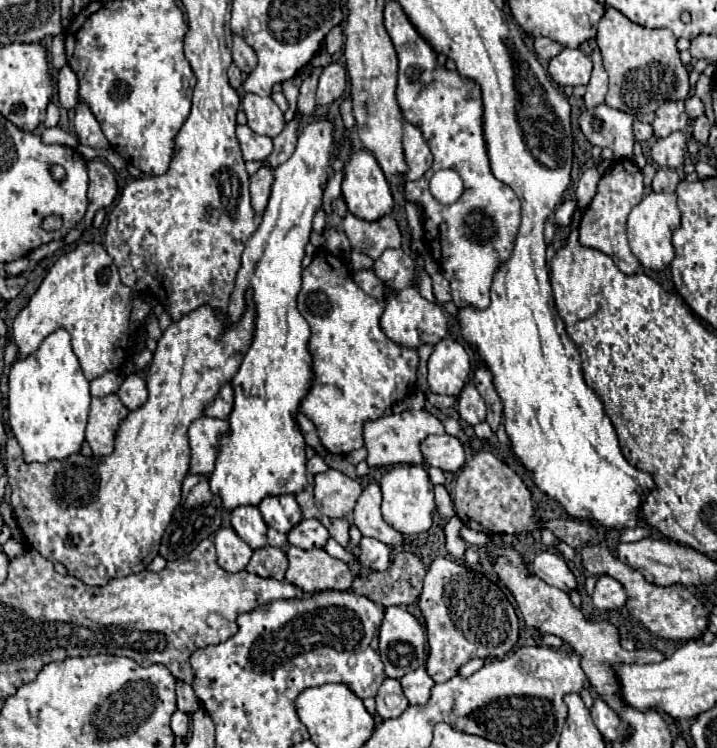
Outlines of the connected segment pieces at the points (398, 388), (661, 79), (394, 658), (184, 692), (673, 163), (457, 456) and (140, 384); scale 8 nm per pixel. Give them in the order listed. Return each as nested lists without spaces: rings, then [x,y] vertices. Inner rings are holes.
[[[319,252],[313,262],[303,270],[303,286],[297,296],[297,310],[311,326],[311,338],[307,348],[313,358],[313,380],[301,400],[301,412],[311,418],[317,428],[319,440],[323,438],[323,446],[331,454],[347,456],[349,452],[363,446],[363,432],[359,432],[363,422],[373,422],[413,390],[419,364],[417,350],[401,348],[383,334],[379,318],[385,310],[385,302],[367,296],[353,282],[345,262],[335,258],[333,254]]]
[[[605,8],[603,18],[597,24],[597,44],[603,56],[603,66],[609,74],[609,92],[605,96],[605,104],[611,108],[617,108],[621,112],[629,112],[633,116],[655,112],[663,102],[679,102],[689,96],[689,74],[683,62],[679,60],[679,50],[675,46],[677,38],[671,30],[659,28],[649,30],[635,22],[631,22],[627,16],[623,16],[615,8]]]
[[[389,606],[385,610],[385,618],[381,624],[381,634],[379,634],[379,654],[385,664],[385,674],[389,678],[399,680],[403,674],[413,672],[419,666],[425,666],[425,660],[427,660],[425,642],[427,642],[425,628],[405,606]]]
[[[177,682],[177,706],[185,714],[193,714],[201,708],[201,702],[195,698],[191,684],[187,682]]]
[[[673,132],[667,138],[661,138],[651,148],[651,158],[659,168],[677,168],[685,160],[687,138],[683,132]]]
[[[449,434],[427,436],[421,444],[427,466],[441,468],[443,472],[457,472],[465,464],[463,444]]]
[[[139,374],[127,376],[125,382],[119,386],[117,396],[121,398],[123,406],[127,406],[127,410],[137,410],[137,408],[147,400],[145,380],[143,380]]]

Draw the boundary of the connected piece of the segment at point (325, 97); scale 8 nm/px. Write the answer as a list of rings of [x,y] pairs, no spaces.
[[[331,62],[329,66],[323,68],[315,100],[317,100],[319,106],[327,106],[327,104],[339,100],[343,96],[345,88],[347,88],[347,72],[345,72],[345,68],[341,64]]]

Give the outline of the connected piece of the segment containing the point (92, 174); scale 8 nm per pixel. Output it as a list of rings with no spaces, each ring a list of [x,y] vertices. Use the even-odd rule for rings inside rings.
[[[91,160],[87,168],[89,168],[89,190],[87,190],[89,208],[85,218],[91,218],[93,222],[93,216],[97,210],[105,209],[113,204],[117,196],[117,180],[111,168],[101,160]]]

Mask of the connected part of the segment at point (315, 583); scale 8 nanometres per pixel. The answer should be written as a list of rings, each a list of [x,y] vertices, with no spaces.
[[[289,546],[285,554],[289,558],[285,580],[305,592],[349,590],[353,582],[353,572],[349,570],[349,566],[329,556],[325,550],[303,550]]]

